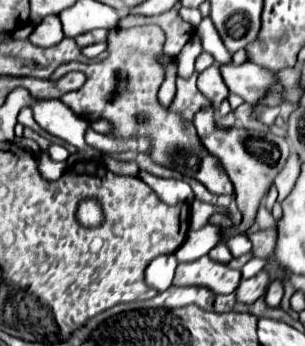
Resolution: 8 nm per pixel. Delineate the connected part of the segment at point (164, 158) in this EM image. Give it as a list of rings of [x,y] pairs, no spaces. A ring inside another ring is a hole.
[[[145,25],[145,27],[131,27],[131,29],[111,29],[109,31],[109,55],[103,61],[97,63],[63,63],[55,69],[51,75],[51,81],[57,79],[57,75],[65,75],[69,71],[81,71],[87,75],[87,81],[81,89],[65,93],[59,97],[73,113],[83,117],[87,122],[98,119],[107,119],[113,129],[111,137],[117,139],[135,139],[135,137],[147,137],[151,141],[149,157],[169,169],[175,169],[187,177],[195,177],[201,181],[211,193],[217,195],[229,195],[233,193],[231,181],[227,173],[223,173],[223,167],[199,141],[199,135],[193,127],[193,123],[185,123],[177,113],[163,107],[157,99],[157,91],[165,79],[165,69],[159,65],[157,55],[163,53],[163,41],[165,35],[157,25]],[[137,115],[145,115],[145,121],[137,121]]]

